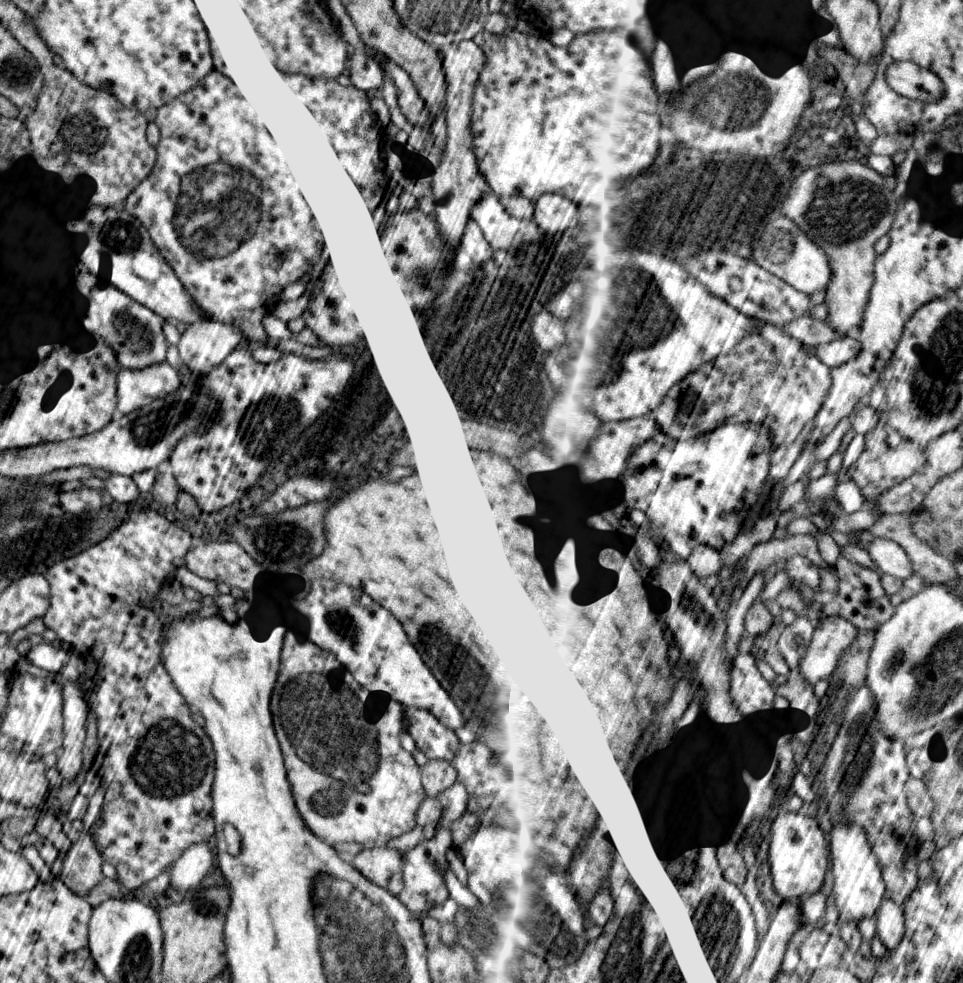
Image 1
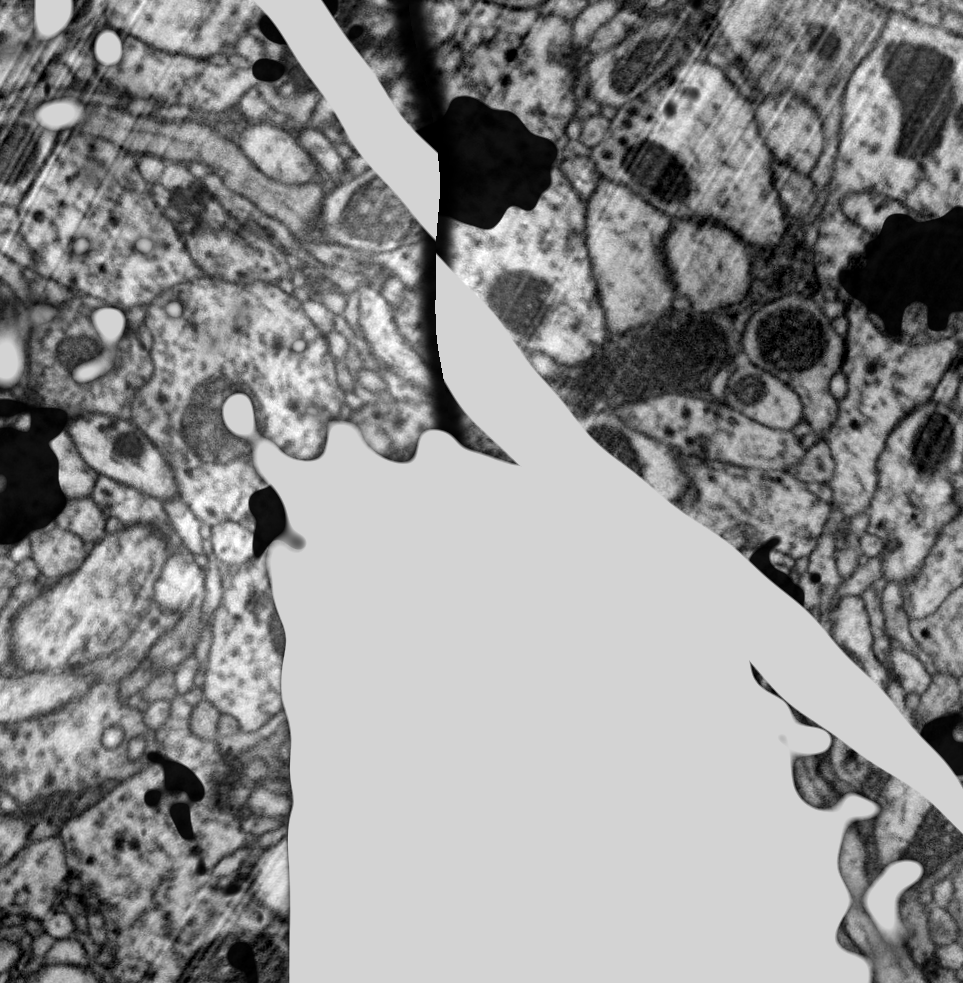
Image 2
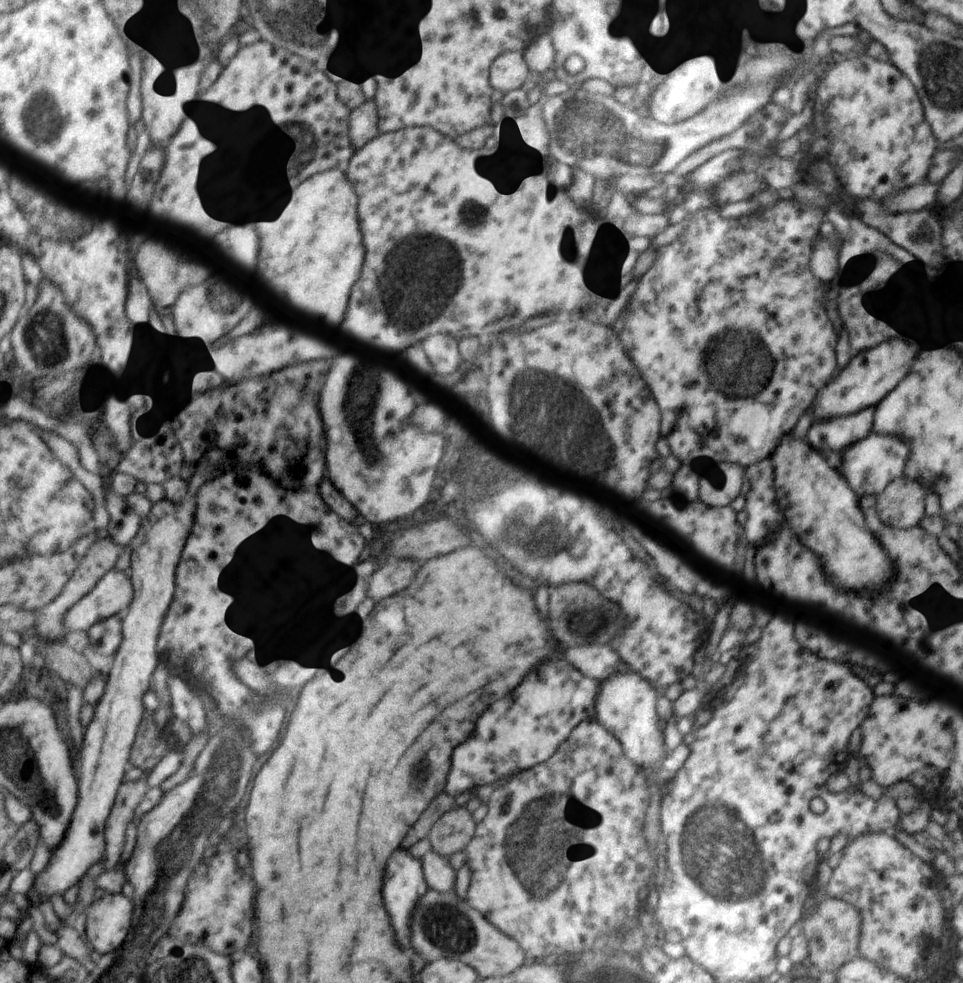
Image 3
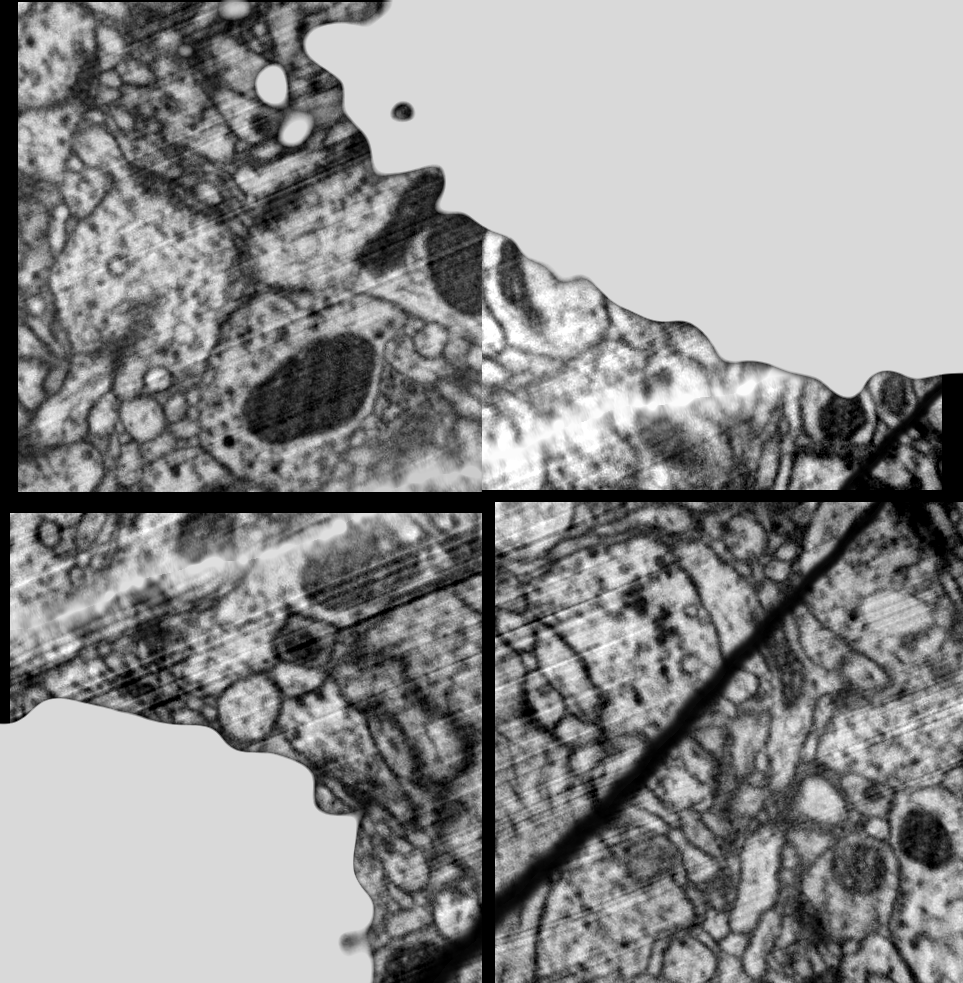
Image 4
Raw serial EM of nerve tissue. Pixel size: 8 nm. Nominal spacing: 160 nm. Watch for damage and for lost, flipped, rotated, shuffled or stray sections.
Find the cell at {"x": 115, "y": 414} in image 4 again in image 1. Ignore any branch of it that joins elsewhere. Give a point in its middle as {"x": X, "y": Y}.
{"x": 137, "y": 387}

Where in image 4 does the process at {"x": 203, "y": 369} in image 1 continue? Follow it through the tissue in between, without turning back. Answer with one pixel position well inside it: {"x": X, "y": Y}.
{"x": 143, "y": 418}

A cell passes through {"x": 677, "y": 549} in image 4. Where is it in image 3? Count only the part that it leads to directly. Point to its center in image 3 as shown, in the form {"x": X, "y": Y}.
{"x": 104, "y": 752}

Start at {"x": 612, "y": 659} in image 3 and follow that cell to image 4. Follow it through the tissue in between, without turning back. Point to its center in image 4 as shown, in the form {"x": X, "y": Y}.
{"x": 294, "y": 681}

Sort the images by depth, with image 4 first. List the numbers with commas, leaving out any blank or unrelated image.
4, 3, 2, 1

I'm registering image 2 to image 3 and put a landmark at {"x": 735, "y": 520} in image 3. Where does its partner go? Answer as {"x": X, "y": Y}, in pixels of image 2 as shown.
{"x": 219, "y": 573}

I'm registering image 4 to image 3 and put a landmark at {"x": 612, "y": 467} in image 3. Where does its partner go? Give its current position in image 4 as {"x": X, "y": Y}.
{"x": 247, "y": 417}

